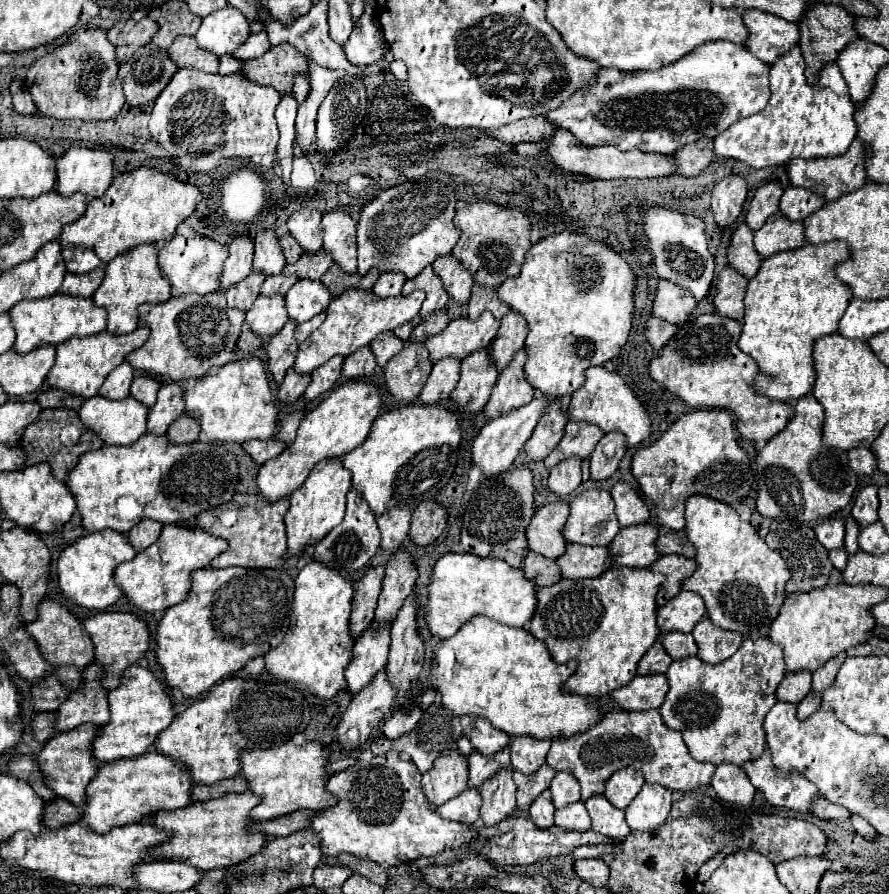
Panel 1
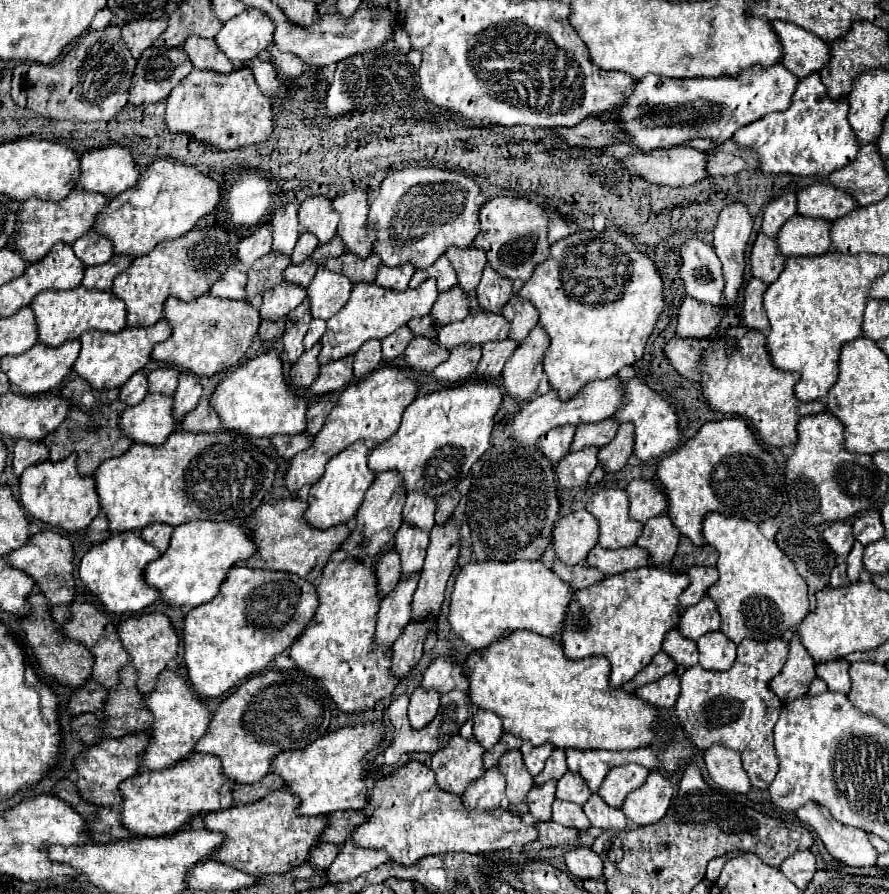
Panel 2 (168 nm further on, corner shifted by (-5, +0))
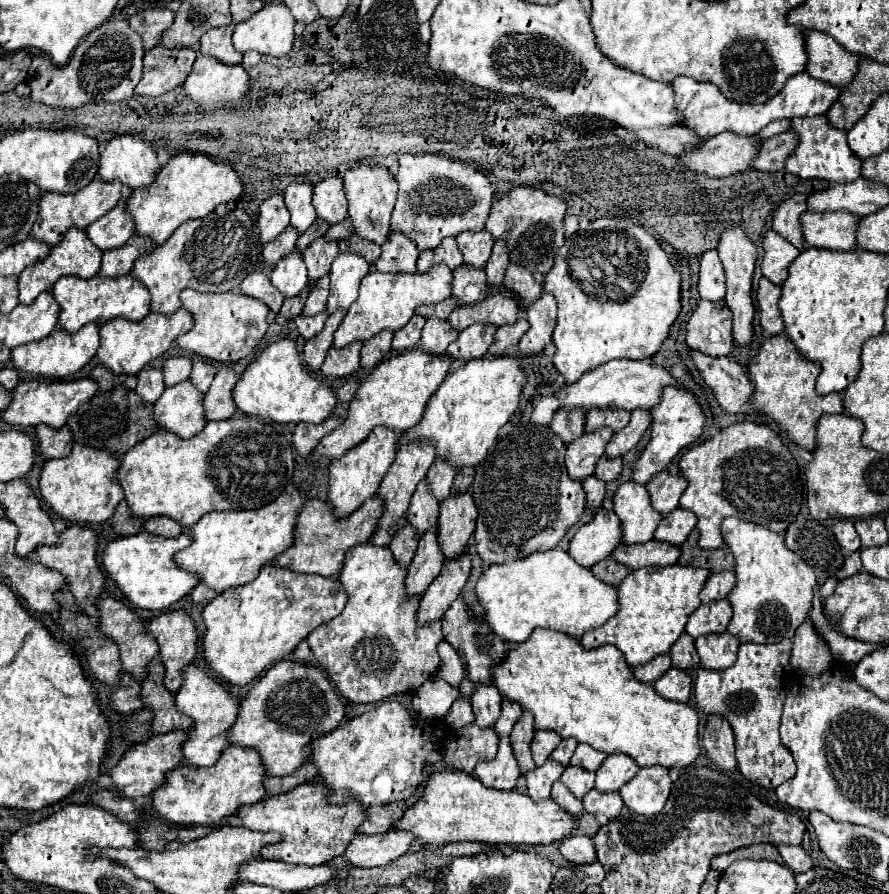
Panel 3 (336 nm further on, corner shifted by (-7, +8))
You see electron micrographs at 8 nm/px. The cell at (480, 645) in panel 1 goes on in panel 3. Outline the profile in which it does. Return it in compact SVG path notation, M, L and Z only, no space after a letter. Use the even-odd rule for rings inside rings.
M535 628L535 632L531 632L531 640L517 644L507 652L507 658L501 664L491 666L491 682L497 686L501 696L521 704L523 710L533 714L535 730L553 730L561 738L575 738L577 742L591 744L595 750L605 754L623 752L639 766L661 764L665 768L685 768L701 752L697 736L699 718L695 708L661 698L651 684L637 682L623 654L611 644L585 650L579 640L563 632Z

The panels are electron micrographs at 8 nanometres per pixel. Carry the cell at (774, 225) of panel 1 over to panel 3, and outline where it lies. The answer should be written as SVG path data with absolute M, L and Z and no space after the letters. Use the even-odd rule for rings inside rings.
M805 212L799 222L807 246L827 250L855 248L859 216L851 212Z

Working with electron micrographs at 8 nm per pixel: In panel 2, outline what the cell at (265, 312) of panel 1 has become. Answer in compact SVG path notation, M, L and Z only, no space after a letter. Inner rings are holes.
M281 282L279 286L275 286L275 288L271 288L263 294L261 316L265 320L277 320L281 316L287 316L305 298L307 298L305 288L301 288L297 284L291 284L291 282Z

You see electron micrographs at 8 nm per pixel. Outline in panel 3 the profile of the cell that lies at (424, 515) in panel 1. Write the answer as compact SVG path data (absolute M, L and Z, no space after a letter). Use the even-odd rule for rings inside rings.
M461 468L459 474L453 480L453 492L455 494L467 492L469 486L471 486L471 482L473 482L473 476L475 476L475 468Z

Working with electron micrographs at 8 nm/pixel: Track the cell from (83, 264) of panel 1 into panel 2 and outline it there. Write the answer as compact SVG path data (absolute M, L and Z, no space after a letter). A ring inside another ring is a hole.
M89 230L85 238L79 238L73 244L73 250L75 250L77 258L85 266L105 264L113 256L113 244L111 244L111 240L107 236L101 236L95 230Z

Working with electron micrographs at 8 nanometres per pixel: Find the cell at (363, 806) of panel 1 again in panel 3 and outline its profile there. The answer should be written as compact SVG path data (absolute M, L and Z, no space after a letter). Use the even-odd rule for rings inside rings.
M431 772L421 798L405 808L401 820L393 824L395 830L405 830L423 846L443 846L449 842L481 842L481 844L551 844L571 834L573 818L551 798L533 802L527 794L515 790L503 792L483 786L477 778L465 772Z

